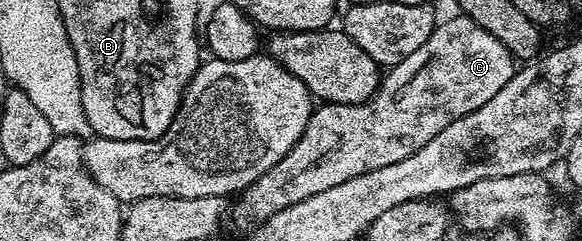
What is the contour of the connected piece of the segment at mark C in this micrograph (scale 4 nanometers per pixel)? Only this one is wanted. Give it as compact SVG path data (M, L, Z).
M456 16L438 21L433 27L427 41L407 56L407 60L399 60L399 64L388 67L380 79L377 91L365 102L359 104L335 104L327 102L318 105L313 111L311 120L299 136L299 140L263 176L256 178L246 190L240 191L236 199L237 207L232 207L231 214L242 218L248 224L266 222L275 212L287 208L291 204L299 204L299 200L307 200L307 196L315 196L315 192L327 192L327 188L335 188L335 184L343 184L355 176L375 168L387 168L387 164L395 164L423 148L427 140L439 136L447 124L455 124L463 116L475 112L475 108L483 108L507 80L515 73L515 59L511 51L503 45L491 32L487 32L464 16Z

